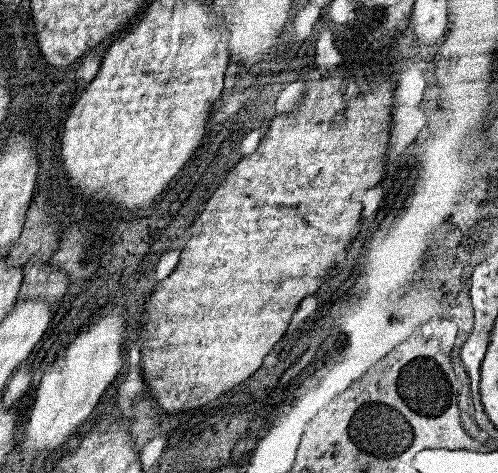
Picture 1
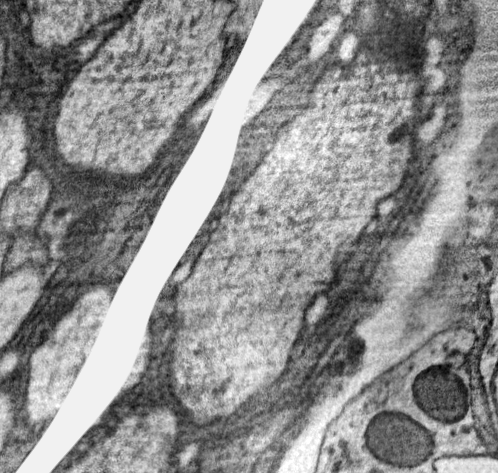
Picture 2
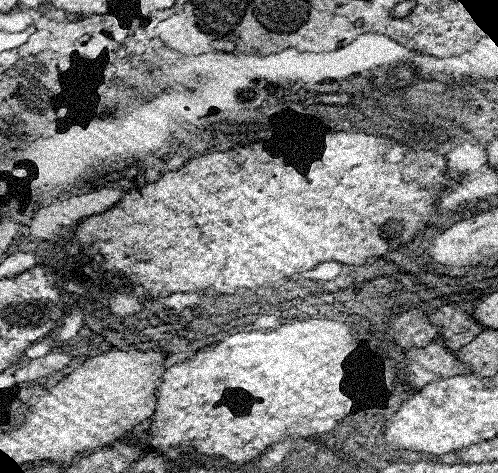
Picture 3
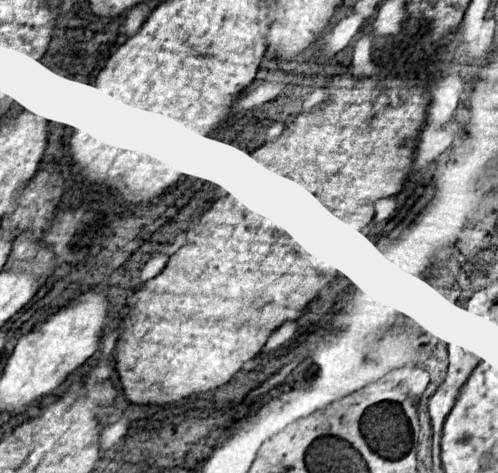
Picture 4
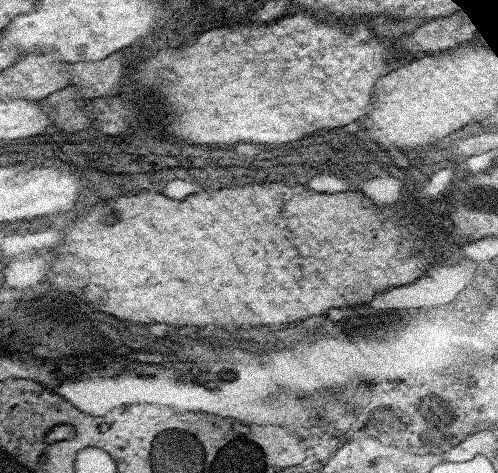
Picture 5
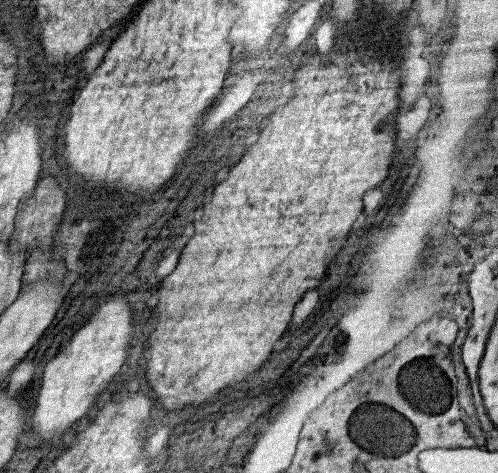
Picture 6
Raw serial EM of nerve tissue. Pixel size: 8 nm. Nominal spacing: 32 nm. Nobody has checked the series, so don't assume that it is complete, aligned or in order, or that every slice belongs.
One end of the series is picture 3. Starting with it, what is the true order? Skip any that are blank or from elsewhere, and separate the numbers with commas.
3, 5, 1, 4, 6, 2

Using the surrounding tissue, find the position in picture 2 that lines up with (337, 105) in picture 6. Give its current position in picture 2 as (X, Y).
(355, 115)

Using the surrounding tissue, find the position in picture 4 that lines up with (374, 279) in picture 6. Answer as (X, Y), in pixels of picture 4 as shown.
(354, 319)

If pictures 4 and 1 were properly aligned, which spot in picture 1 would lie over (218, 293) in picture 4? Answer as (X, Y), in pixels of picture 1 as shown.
(235, 277)

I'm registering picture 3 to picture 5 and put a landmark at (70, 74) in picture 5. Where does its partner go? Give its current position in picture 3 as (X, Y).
(454, 365)

